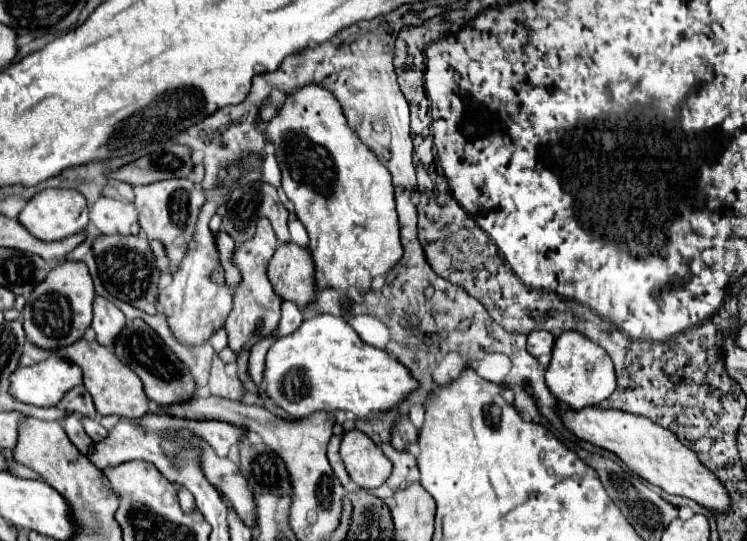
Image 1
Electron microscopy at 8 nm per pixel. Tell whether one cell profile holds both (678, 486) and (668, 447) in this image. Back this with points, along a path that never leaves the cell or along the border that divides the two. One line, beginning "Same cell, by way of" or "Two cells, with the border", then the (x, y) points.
Same cell, by way of (668, 467)

